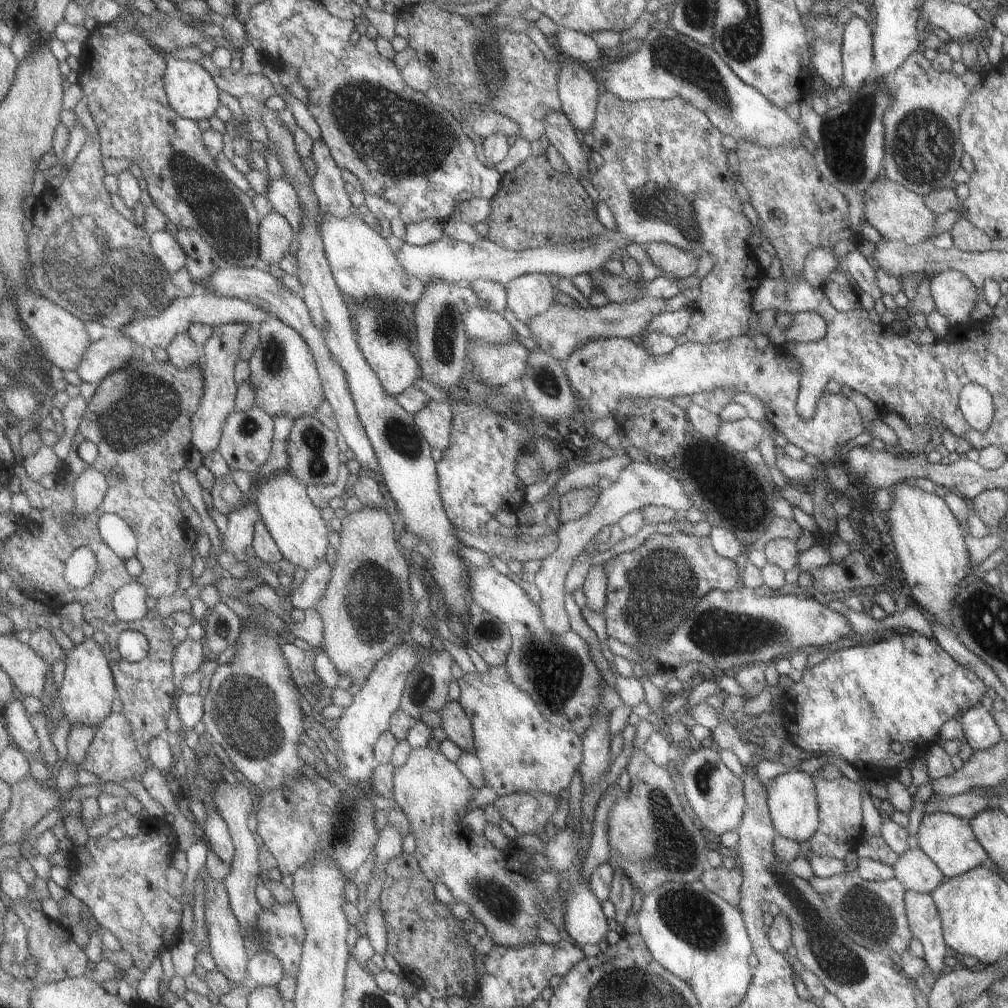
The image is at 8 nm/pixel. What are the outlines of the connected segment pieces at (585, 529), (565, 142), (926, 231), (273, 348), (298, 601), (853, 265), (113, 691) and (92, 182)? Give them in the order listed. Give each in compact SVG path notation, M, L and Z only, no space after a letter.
M631 461L617 477L613 484L607 485L604 489L598 490L597 498L587 514L578 519L560 523L555 530L558 538L558 545L551 554L543 560L537 572L528 578L528 582L534 584L540 592L540 600L537 603L544 627L553 635L561 635L569 629L567 613L563 608L563 595L565 591L566 574L569 572L574 558L585 548L585 545L593 539L602 526L607 524L615 525L619 518L635 509L644 506L657 505L666 506L675 512L685 512L691 507L690 500L682 490L682 485L669 477L655 464L647 465L637 461Z
M561 110L548 113L544 117L544 126L548 142L563 157L568 172L578 181L590 181L592 174L587 167L587 158L581 151L580 142L575 137L574 128L569 124Z
M880 175L869 183L862 192L861 204L866 223L889 241L912 245L932 236L935 215L923 204L922 196L891 182L885 176Z
M269 316L265 322L260 323L260 343L248 363L251 370L248 379L256 392L256 406L263 408L272 417L291 417L294 421L301 417L313 417L321 404L326 402L323 379L319 374L317 362L310 346L298 330L281 319Z
M324 562L307 572L304 581L290 596L290 604L302 610L316 608L329 588L332 572L329 562Z
M853 250L845 254L839 264L841 271L847 273L856 291L867 293L873 300L882 296L876 285L875 269L859 251Z
M84 637L84 641L67 651L65 663L64 679L58 690L64 716L71 728L75 725L95 725L98 728L111 714L115 698L119 698L110 660L107 660L103 648L93 637Z
M81 99L73 111L80 117L88 137L67 170L69 178L58 187L46 187L33 206L32 230L28 238L33 277L31 288L39 290L48 299L51 298L51 290L55 288L71 302L71 306L75 306L75 310L70 311L80 319L91 319L108 326L112 331L121 331L143 314L161 313L180 294L171 280L172 272L164 267L152 247L151 232L127 220L115 210L111 202L111 193L103 182L106 174L103 170L102 138L88 101Z

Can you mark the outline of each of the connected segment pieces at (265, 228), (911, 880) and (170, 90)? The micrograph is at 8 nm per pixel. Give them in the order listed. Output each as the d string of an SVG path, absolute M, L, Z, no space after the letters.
M272 210L263 216L260 225L259 266L266 269L273 264L279 264L291 250L291 242L295 240L296 232L285 216Z
M913 845L901 853L891 866L893 878L897 879L906 891L930 893L945 880L939 867Z
M165 53L168 62L166 76L166 93L170 105L182 116L194 121L211 118L221 106L222 91L213 75L198 61L177 60L171 53Z

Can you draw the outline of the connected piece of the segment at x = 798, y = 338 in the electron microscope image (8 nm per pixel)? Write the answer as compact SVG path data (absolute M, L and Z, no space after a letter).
M799 311L793 315L791 325L782 330L787 342L816 341L826 333L825 321L816 312Z

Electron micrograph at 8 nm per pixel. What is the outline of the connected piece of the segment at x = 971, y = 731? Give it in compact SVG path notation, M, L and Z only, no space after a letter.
M977 703L958 718L963 740L973 751L988 749L1002 738L990 712Z

